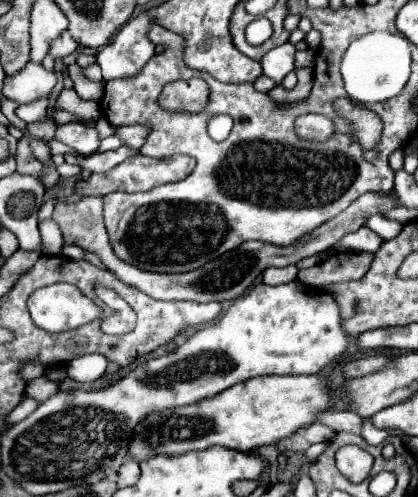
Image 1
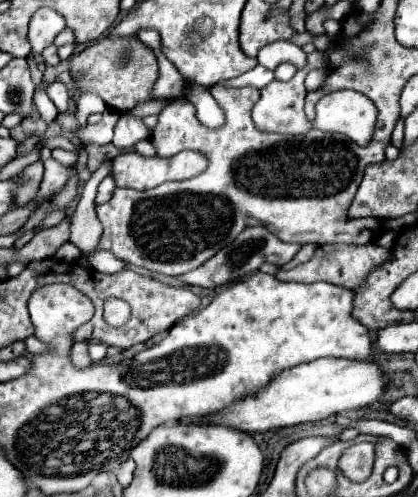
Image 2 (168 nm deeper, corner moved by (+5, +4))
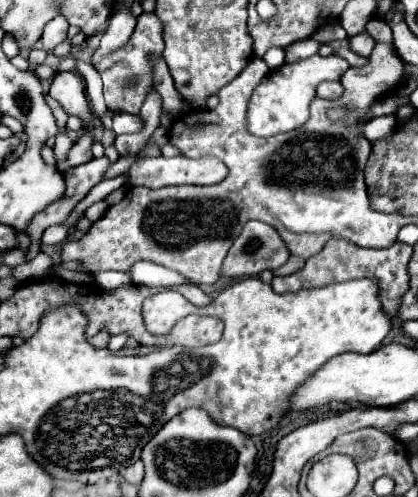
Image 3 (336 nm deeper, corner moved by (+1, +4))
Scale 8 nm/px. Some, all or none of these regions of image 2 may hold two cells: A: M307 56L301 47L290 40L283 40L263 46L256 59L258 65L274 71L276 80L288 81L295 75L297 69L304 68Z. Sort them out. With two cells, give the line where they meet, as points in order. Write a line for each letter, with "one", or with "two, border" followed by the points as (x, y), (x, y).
A: two, border (298, 68), (292, 63), (285, 61), (274, 71)

